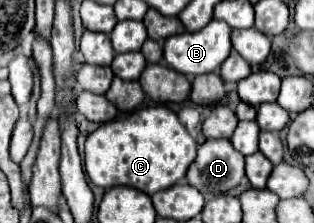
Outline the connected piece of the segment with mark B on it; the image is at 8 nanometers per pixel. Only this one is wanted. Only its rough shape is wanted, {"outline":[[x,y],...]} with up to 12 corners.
{"outline":[[212,20],[170,36],[164,60],[180,74],[218,72],[232,28]]}

